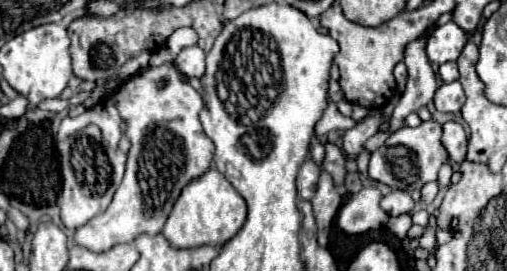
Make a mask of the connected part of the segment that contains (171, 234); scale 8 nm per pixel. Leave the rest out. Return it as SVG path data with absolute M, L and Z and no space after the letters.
M209 167L203 175L183 187L165 221L163 235L173 243L173 247L199 247L201 243L213 243L221 247L225 239L231 239L241 229L245 217L245 199L233 189L223 173L219 173L215 167Z

